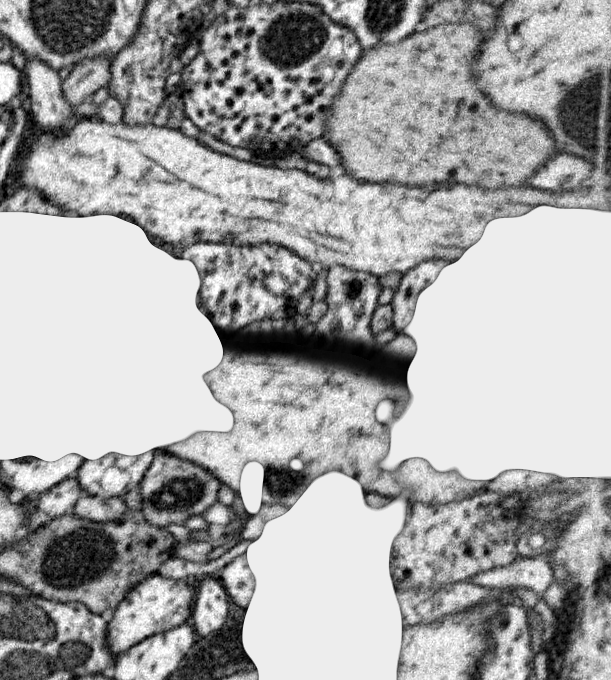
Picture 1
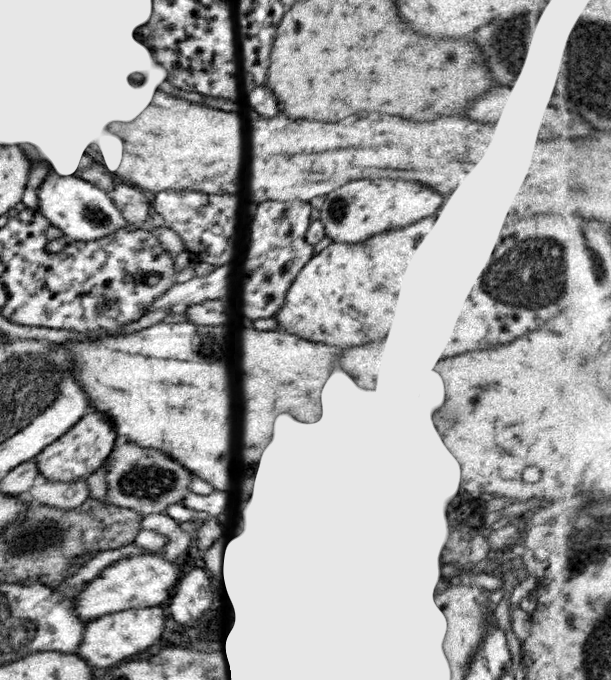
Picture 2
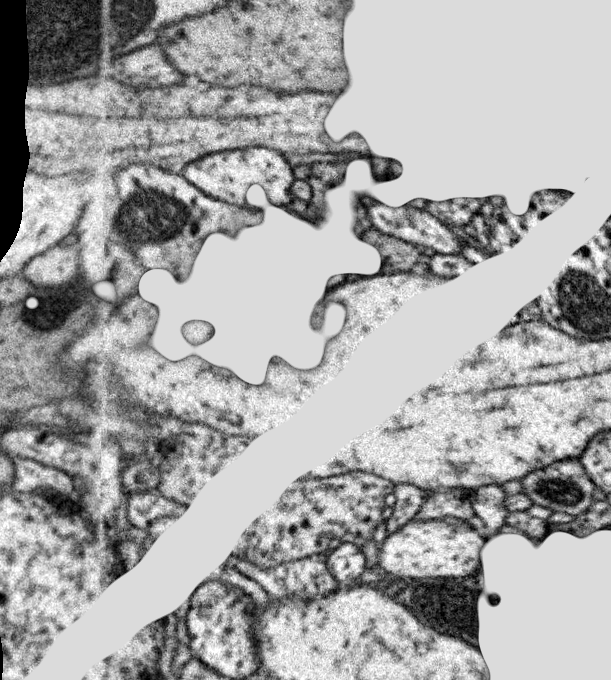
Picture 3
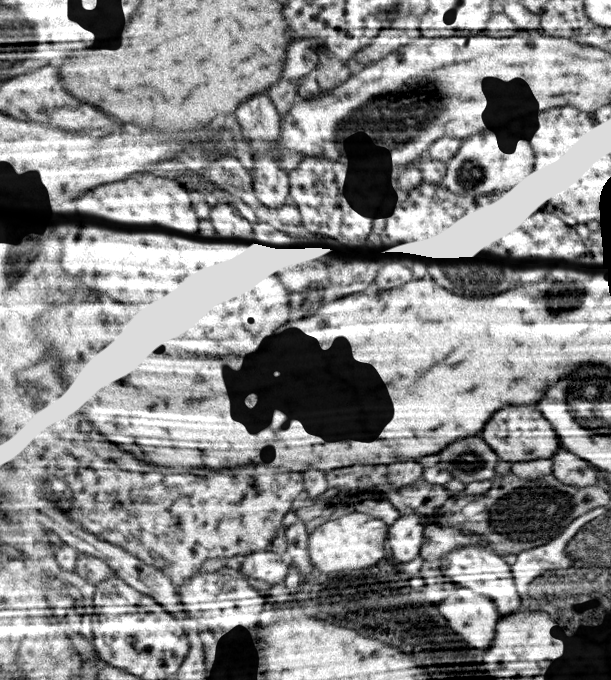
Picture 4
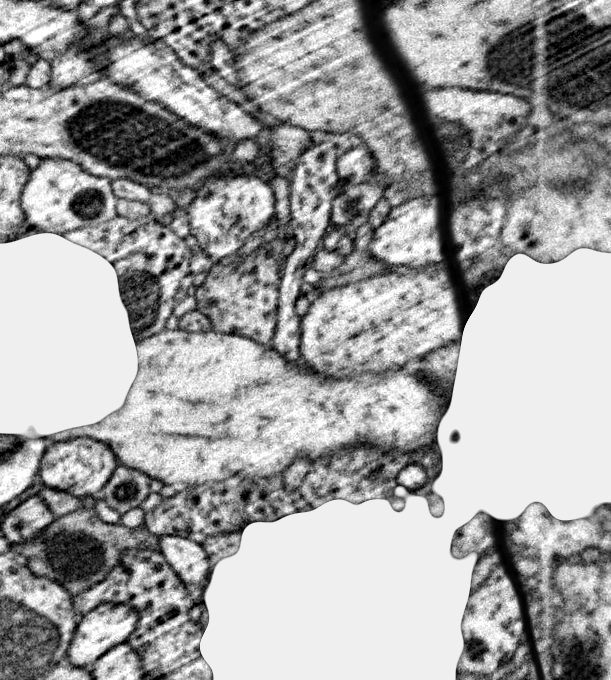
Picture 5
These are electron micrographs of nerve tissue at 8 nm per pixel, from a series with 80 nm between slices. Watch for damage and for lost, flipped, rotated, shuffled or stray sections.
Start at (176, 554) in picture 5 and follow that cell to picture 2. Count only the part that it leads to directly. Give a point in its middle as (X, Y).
(192, 595)

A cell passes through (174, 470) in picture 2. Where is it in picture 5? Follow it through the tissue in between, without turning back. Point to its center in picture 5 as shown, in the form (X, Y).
(127, 488)

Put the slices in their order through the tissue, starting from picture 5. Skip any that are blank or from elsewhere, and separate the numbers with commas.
5, 4, 3, 1, 2

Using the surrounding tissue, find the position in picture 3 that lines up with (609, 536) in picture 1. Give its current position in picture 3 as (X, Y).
(83, 474)

